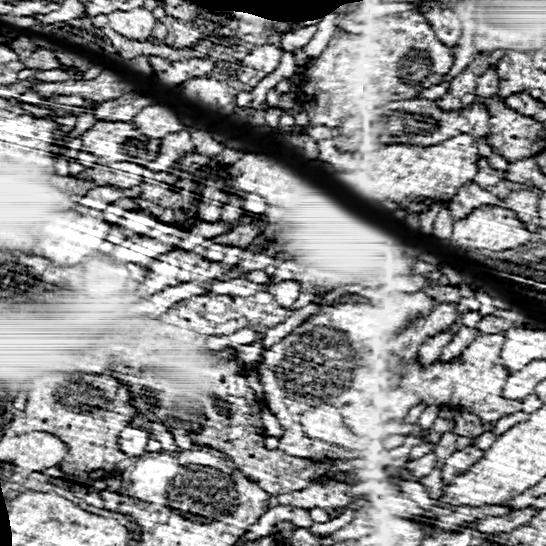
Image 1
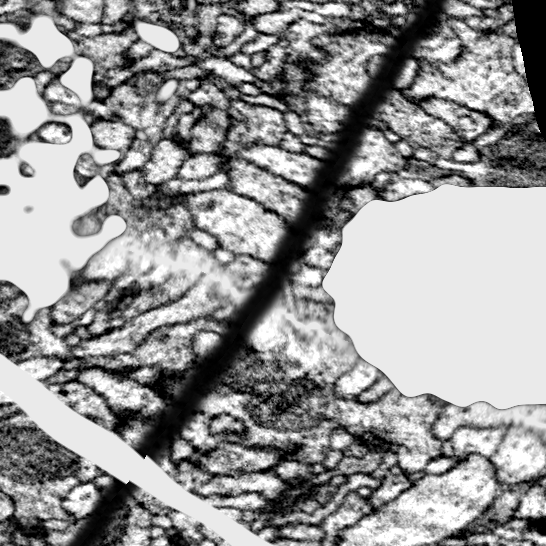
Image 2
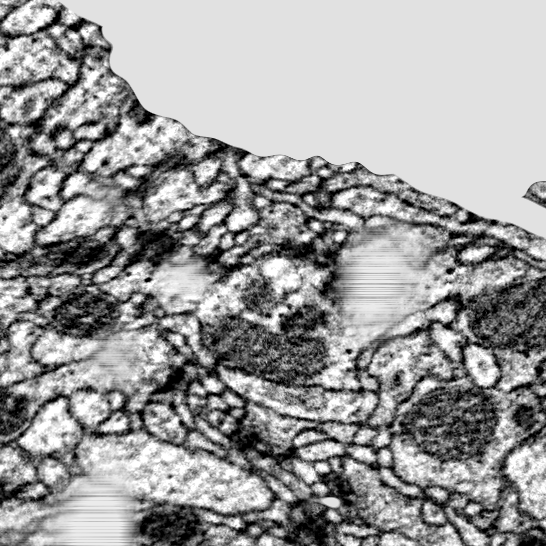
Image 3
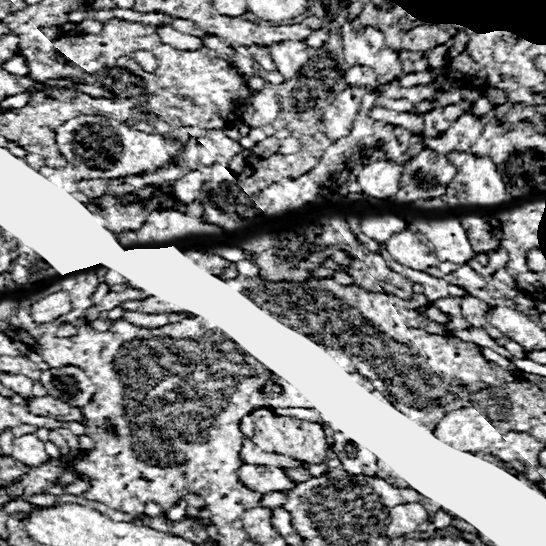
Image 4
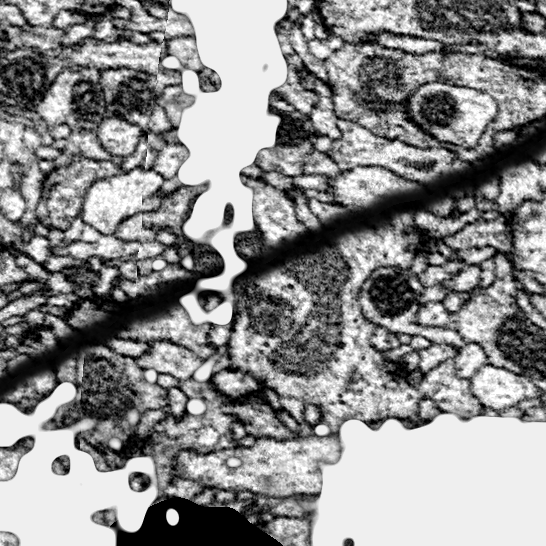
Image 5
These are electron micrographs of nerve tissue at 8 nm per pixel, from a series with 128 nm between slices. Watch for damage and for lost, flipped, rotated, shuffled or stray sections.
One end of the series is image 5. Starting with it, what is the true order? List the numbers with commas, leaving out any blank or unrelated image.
5, 4, 3, 2, 1

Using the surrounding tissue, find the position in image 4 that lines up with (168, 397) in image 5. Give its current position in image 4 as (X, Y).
(284, 512)

